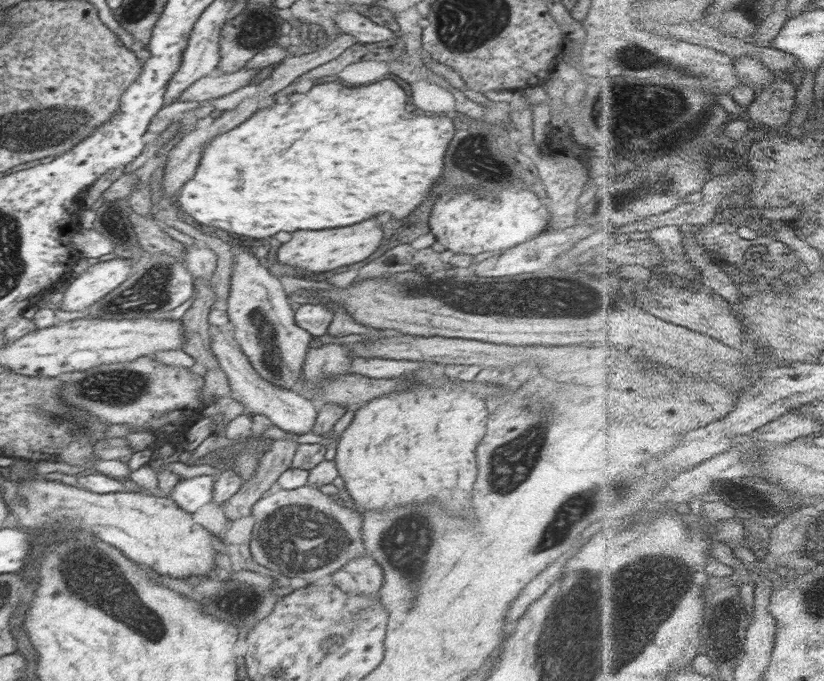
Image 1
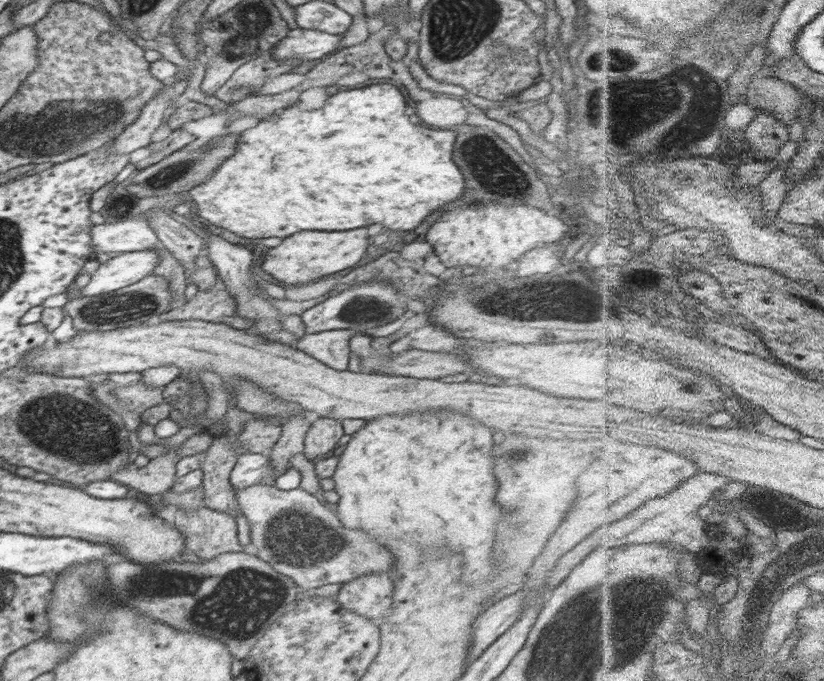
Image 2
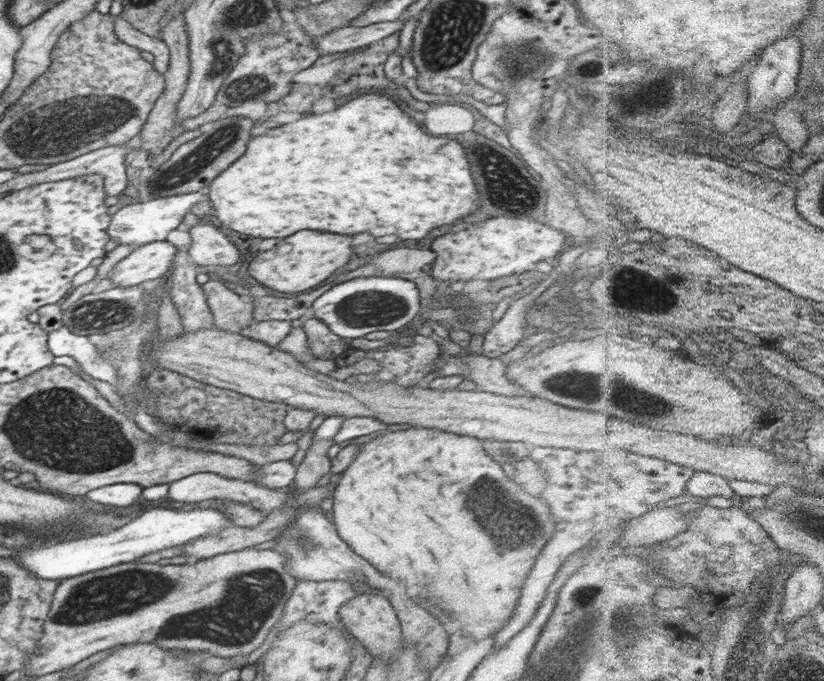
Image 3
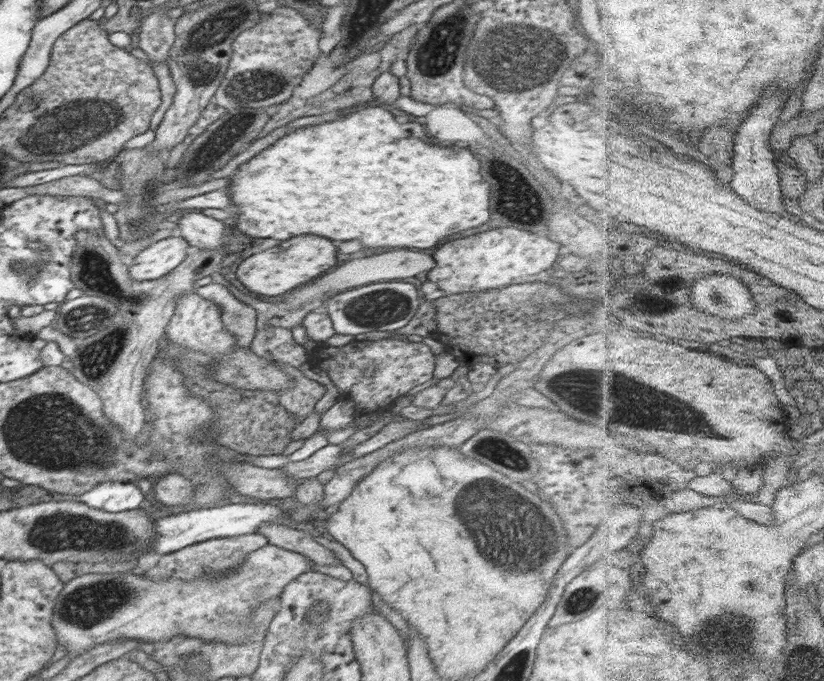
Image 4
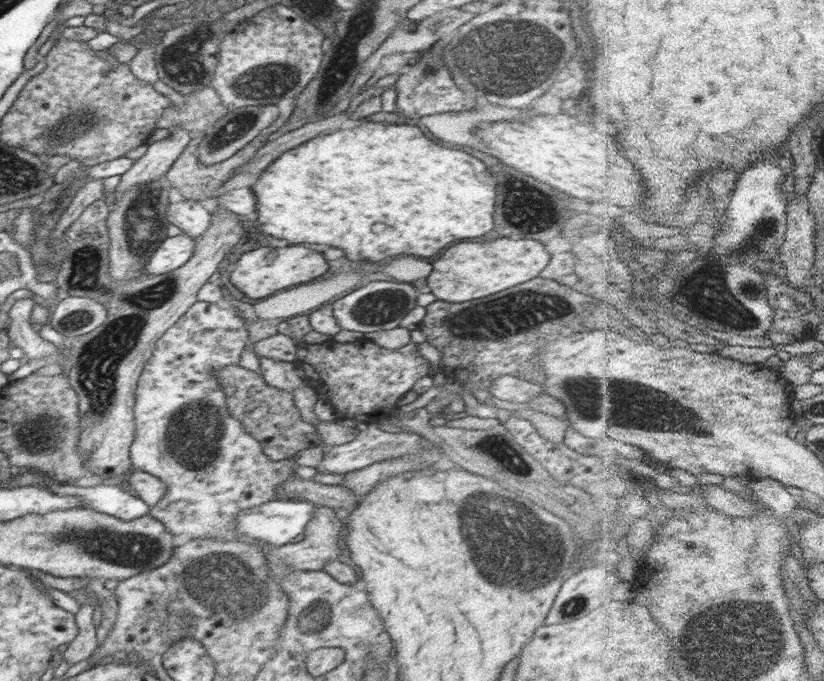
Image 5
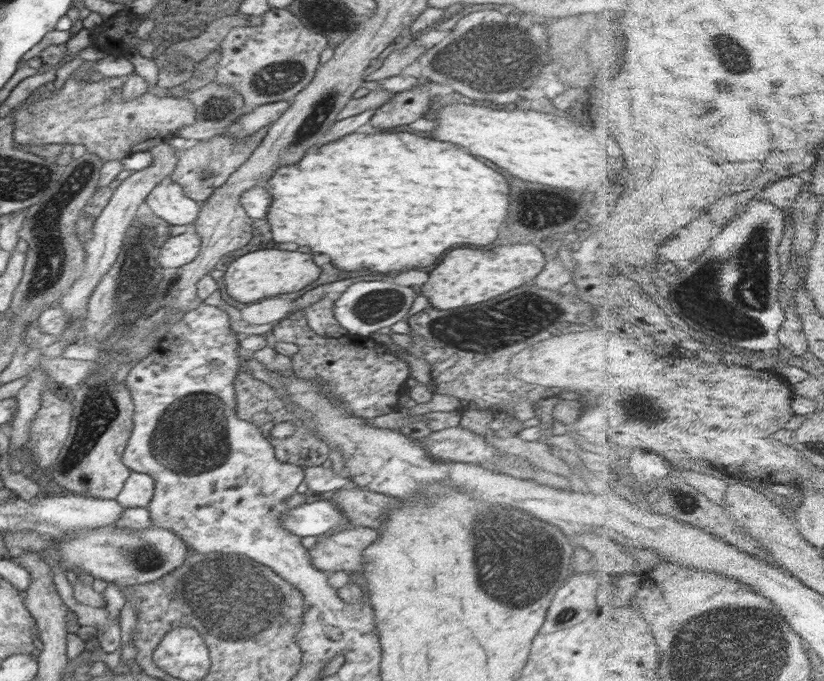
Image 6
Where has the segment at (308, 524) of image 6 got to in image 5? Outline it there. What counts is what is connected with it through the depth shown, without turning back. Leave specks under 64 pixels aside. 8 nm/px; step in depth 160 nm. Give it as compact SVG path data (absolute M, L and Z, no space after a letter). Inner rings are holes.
M279 498L265 502L260 506L243 510L237 516L237 533L246 535L272 544L275 548L292 543L292 540L305 532L306 525L310 522L313 512L317 508L314 503L302 500L288 500L287 498Z

